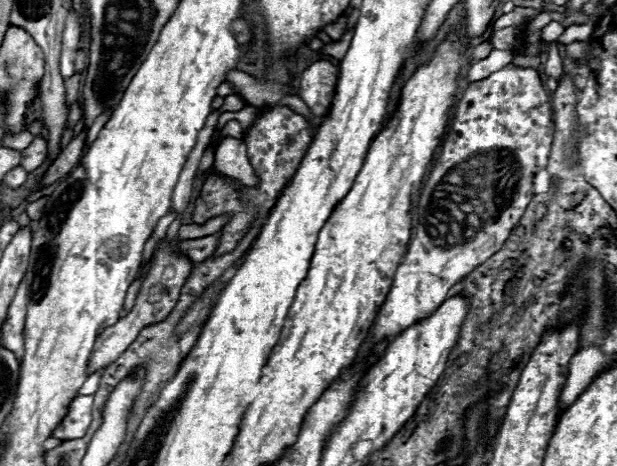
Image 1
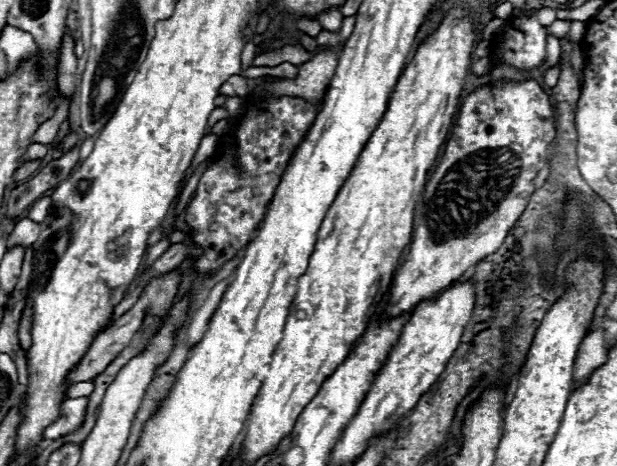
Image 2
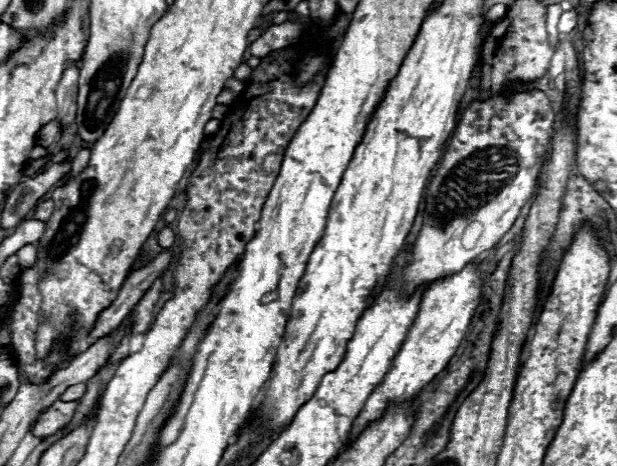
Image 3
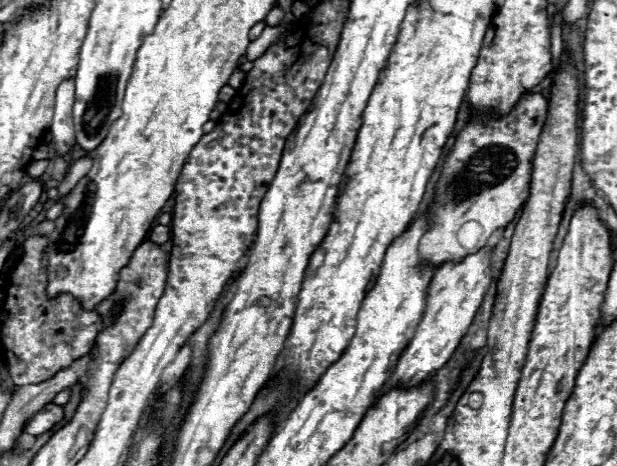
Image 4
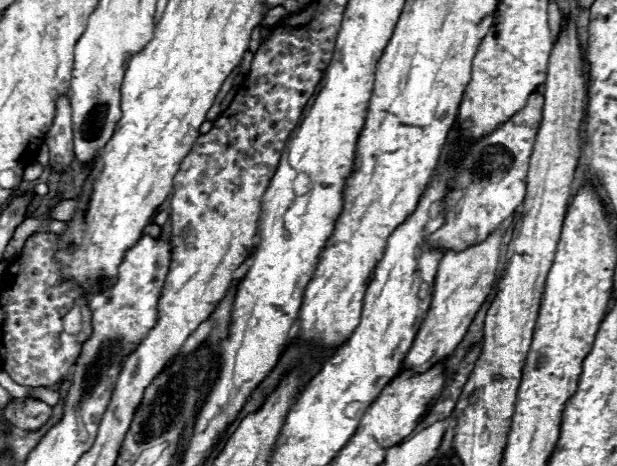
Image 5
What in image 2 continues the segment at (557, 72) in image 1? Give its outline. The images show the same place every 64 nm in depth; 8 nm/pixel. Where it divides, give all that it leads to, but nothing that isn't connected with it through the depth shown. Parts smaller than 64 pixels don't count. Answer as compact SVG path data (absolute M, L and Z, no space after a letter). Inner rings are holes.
M548 36L548 58L546 58L546 68L554 68L556 64L560 64L560 40L554 36Z

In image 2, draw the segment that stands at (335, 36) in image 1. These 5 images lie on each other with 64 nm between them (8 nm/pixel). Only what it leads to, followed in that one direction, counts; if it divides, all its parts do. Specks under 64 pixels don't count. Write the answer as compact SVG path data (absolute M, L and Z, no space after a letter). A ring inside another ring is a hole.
M332 8L330 12L326 12L326 14L322 14L320 16L320 24L322 24L322 28L324 30L328 30L328 32L338 32L340 30L340 26L342 26L342 14L340 14L340 10L336 10L336 8Z

